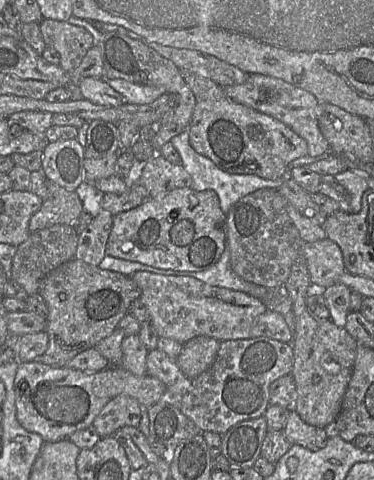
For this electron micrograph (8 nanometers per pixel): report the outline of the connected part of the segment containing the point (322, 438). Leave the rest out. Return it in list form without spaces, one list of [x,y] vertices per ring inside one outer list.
[[[293,409],[289,412],[288,420],[282,432],[291,445],[300,445],[311,451],[323,448],[328,438],[324,428],[304,422]]]

